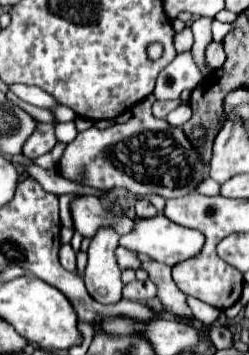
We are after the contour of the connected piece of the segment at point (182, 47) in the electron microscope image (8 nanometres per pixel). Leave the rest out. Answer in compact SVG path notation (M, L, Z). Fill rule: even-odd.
M187 25L181 33L175 35L175 49L177 49L177 53L181 53L181 51L187 51L191 47L193 47L193 33L191 33L191 29Z

